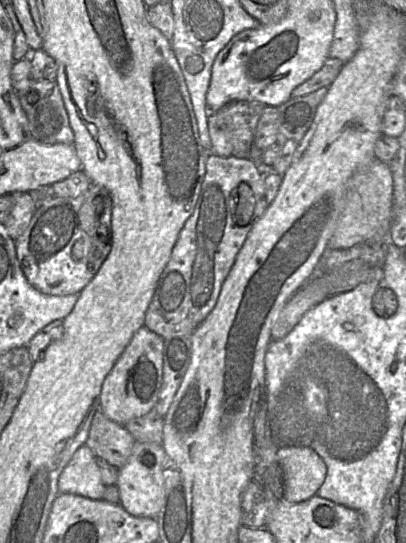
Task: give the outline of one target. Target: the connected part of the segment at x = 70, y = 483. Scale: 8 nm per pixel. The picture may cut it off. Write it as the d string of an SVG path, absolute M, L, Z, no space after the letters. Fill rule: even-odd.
M86 444L78 448L59 476L59 493L103 499L106 486L101 480L96 460L97 457Z

